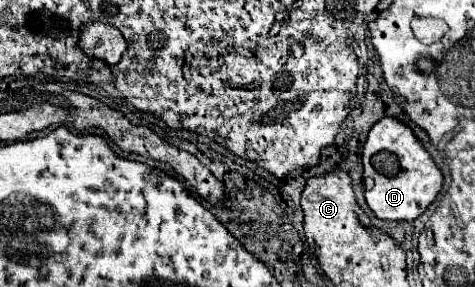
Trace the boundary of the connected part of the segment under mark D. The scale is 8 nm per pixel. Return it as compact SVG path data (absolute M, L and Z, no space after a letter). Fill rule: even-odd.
M383 117L379 119L363 145L363 177L371 177L375 181L375 187L365 191L365 201L371 207L371 211L385 221L413 221L417 219L427 205L437 197L437 193L443 187L443 173L431 159L431 155L425 151L423 143L417 139L413 129L399 121L397 117ZM379 151L391 151L399 157L401 169L395 177L385 177L371 165L371 157Z

